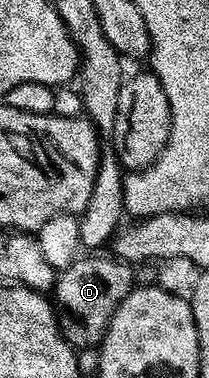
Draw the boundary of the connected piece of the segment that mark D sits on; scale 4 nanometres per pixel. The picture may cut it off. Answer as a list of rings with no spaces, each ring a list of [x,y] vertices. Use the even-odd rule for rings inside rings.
[[[89,253],[84,257],[77,258],[67,270],[60,272],[57,277],[55,314],[61,325],[61,336],[75,349],[82,349],[81,347],[96,348],[100,344],[102,337],[105,336],[105,331],[109,328],[109,322],[115,309],[119,309],[121,302],[128,297],[129,292],[135,286],[134,268],[129,263],[118,257],[108,259],[107,256],[101,254],[105,253]]]

